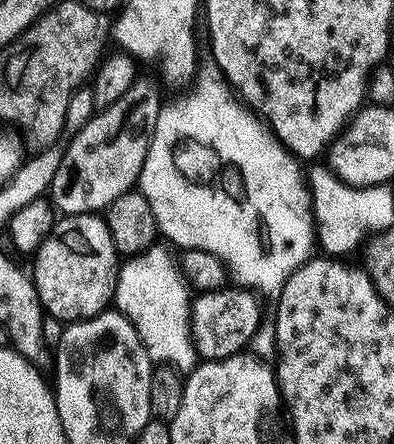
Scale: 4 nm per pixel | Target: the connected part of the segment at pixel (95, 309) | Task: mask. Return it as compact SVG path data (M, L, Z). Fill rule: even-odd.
M70 213L54 220L52 231L43 239L32 261L33 286L37 289L41 308L50 317L64 323L82 321L106 312L108 305L105 304L114 300L119 254L115 243L111 243L111 231L104 216Z

